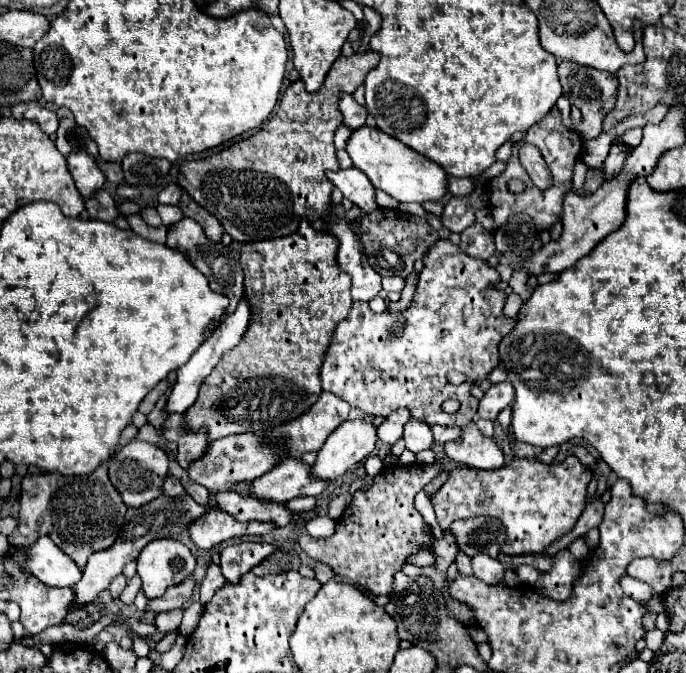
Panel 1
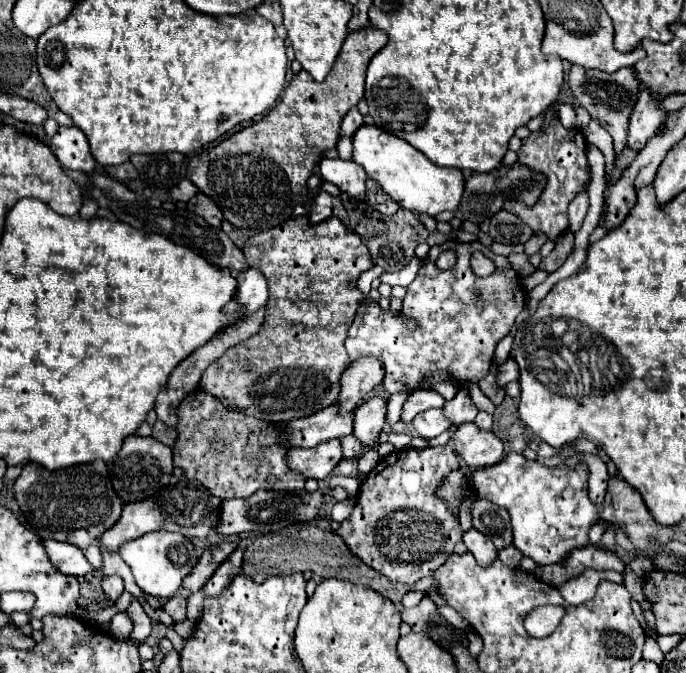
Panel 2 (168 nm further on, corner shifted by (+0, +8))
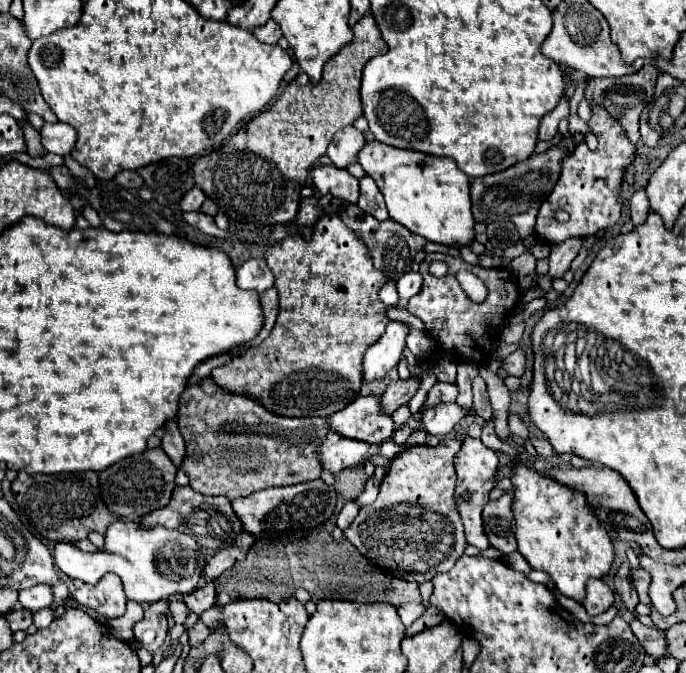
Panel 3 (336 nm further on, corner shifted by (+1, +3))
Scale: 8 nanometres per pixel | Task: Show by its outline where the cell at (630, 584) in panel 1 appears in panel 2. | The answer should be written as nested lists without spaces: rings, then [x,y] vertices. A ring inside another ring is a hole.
[[[584,570],[578,578],[572,578],[568,580],[566,584],[562,584],[558,590],[562,594],[562,598],[572,604],[572,606],[578,606],[578,604],[584,604],[588,600],[592,600],[592,596],[596,594],[596,588],[600,582],[604,580],[610,580],[610,582],[616,582],[616,584],[622,584],[622,574],[620,572],[598,572],[598,570]]]

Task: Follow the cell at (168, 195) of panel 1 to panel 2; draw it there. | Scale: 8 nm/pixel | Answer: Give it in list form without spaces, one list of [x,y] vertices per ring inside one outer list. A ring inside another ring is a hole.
[[[182,180],[180,184],[176,184],[174,188],[172,188],[172,198],[174,200],[182,200],[182,202],[188,202],[192,196],[196,196],[196,192],[198,192],[198,188],[190,182],[190,180]]]

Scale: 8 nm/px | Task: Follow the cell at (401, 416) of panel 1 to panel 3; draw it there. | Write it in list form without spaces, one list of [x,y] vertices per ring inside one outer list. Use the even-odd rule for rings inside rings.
[[[435,383],[433,389],[427,393],[427,399],[425,403],[421,405],[421,411],[427,411],[431,407],[435,407],[437,403],[451,403],[455,401],[457,397],[457,385],[451,385],[451,383]]]

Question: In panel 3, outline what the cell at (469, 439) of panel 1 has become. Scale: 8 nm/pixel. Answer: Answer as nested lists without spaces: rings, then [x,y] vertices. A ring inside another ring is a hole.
[[[465,437],[461,451],[455,457],[455,469],[457,469],[457,491],[455,491],[455,499],[459,505],[459,513],[465,525],[465,539],[469,545],[477,547],[479,551],[485,551],[489,547],[489,541],[483,533],[483,525],[481,525],[481,509],[483,505],[489,501],[489,491],[495,487],[497,479],[497,453],[489,447],[485,447],[481,443],[481,439],[473,439],[473,437]]]

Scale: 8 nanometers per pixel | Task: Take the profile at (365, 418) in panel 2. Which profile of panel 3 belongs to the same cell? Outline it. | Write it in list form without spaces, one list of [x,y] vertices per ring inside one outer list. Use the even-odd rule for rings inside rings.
[[[413,377],[409,381],[397,381],[397,383],[389,383],[387,389],[381,395],[379,401],[379,413],[381,415],[391,415],[393,411],[397,411],[403,403],[407,403],[419,389],[419,379]]]

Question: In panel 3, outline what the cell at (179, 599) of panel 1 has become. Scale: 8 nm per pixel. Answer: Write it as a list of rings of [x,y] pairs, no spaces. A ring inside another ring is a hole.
[[[241,533],[239,539],[231,543],[231,547],[225,547],[225,549],[217,551],[217,553],[209,559],[209,563],[205,565],[205,571],[203,571],[205,581],[217,579],[223,571],[227,571],[227,569],[231,569],[235,563],[243,561],[245,555],[247,555],[247,549],[253,545],[253,541],[255,541],[255,539],[253,539],[251,535]]]

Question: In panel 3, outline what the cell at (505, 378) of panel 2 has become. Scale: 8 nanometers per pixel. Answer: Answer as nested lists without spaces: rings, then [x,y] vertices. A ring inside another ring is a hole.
[[[517,349],[515,353],[511,353],[505,361],[503,361],[503,369],[507,371],[507,375],[513,377],[521,377],[525,371],[525,353],[521,349]]]

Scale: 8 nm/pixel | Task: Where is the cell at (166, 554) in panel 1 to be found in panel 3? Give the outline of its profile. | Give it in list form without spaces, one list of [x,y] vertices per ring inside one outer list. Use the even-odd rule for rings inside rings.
[[[111,523],[111,529],[105,533],[105,547],[103,551],[83,553],[71,543],[57,543],[55,545],[55,565],[71,579],[79,579],[83,583],[97,583],[105,573],[115,573],[123,581],[123,589],[127,599],[137,603],[153,603],[161,599],[171,599],[175,595],[189,595],[201,579],[205,559],[201,559],[199,545],[193,537],[155,527],[151,531],[143,531],[137,523]]]

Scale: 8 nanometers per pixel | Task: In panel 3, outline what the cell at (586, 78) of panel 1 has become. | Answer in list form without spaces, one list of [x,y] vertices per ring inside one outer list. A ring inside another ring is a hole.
[[[647,63],[641,71],[631,73],[627,77],[619,77],[619,79],[595,79],[595,77],[589,77],[587,87],[585,87],[585,99],[591,101],[591,103],[601,105],[611,117],[615,117],[617,123],[621,123],[621,127],[627,133],[627,139],[631,143],[637,143],[639,141],[639,117],[641,117],[641,111],[645,109],[645,105],[653,97],[657,77],[659,77],[659,71],[651,63]]]

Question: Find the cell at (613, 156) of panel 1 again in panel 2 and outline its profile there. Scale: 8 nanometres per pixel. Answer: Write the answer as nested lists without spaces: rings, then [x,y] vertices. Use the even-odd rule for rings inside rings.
[[[642,88],[628,128],[628,146],[632,150],[642,150],[644,144],[664,128],[668,112],[660,110],[660,100],[662,96],[654,96],[648,88]]]

